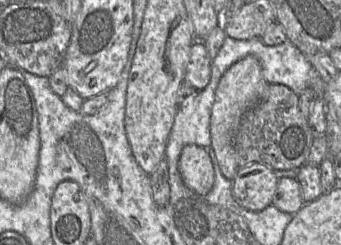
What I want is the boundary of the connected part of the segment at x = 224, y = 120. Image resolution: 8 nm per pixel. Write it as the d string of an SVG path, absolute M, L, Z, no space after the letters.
M250 54L225 71L215 90L215 100L210 118L211 147L214 149L222 174L229 180L235 178L239 169L233 145L237 126L243 114L263 99L268 86L269 83L263 76L259 59Z

